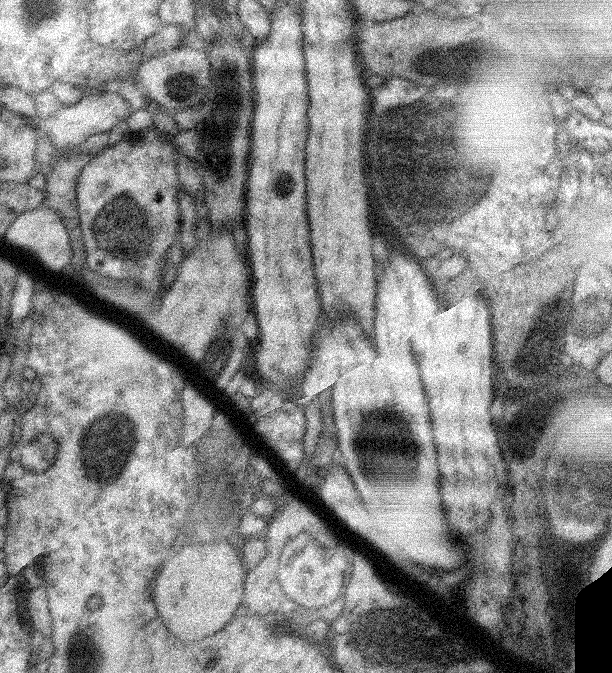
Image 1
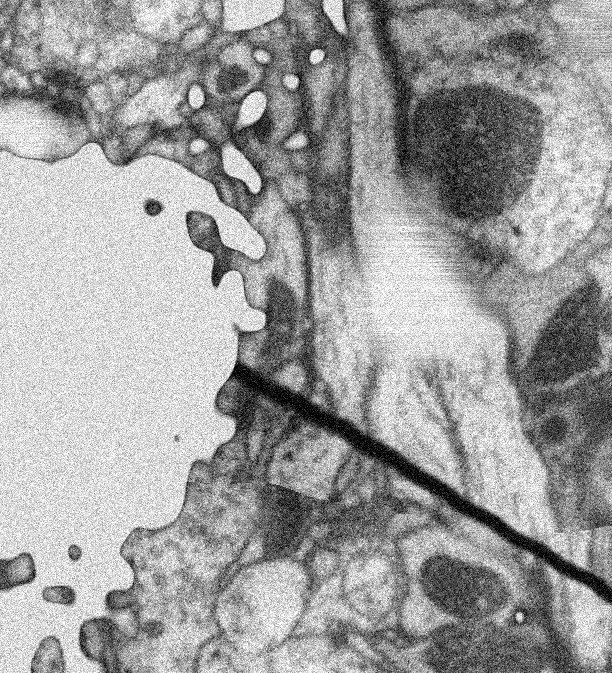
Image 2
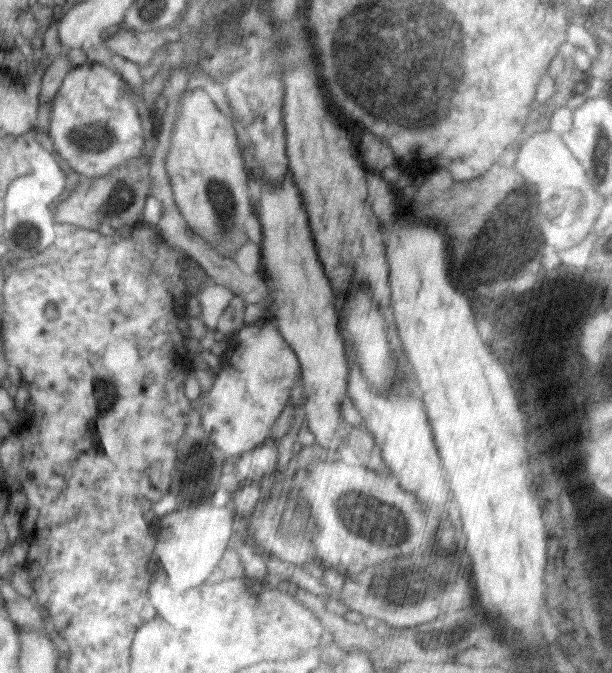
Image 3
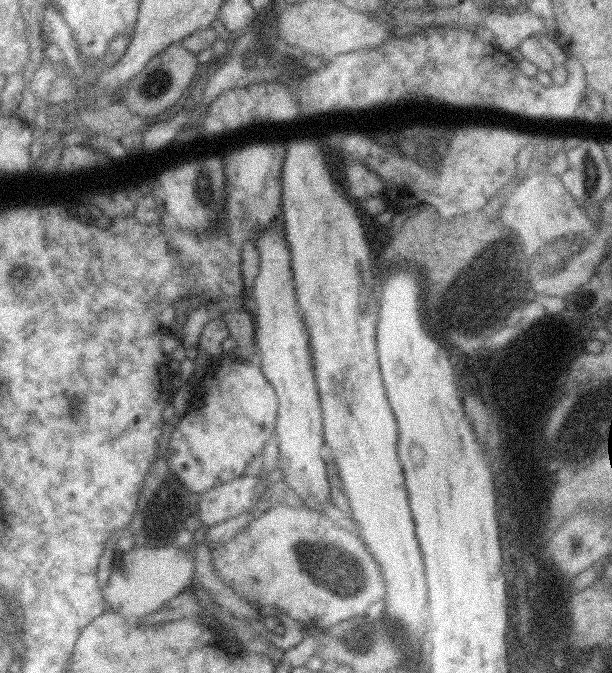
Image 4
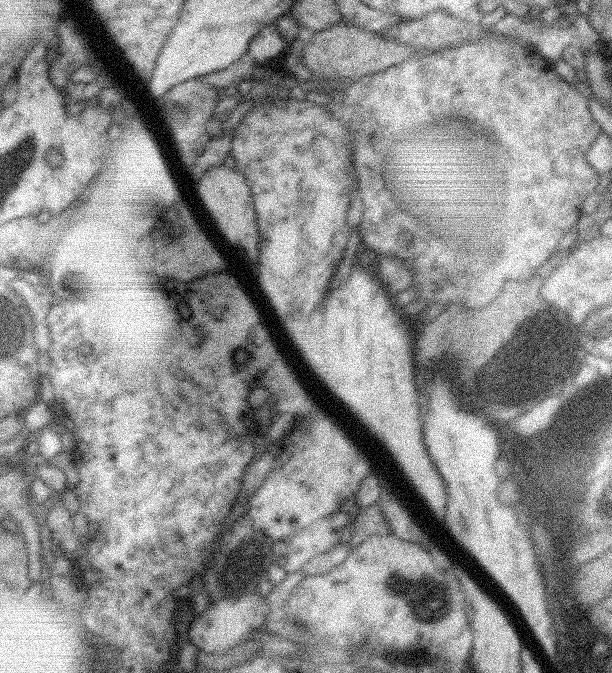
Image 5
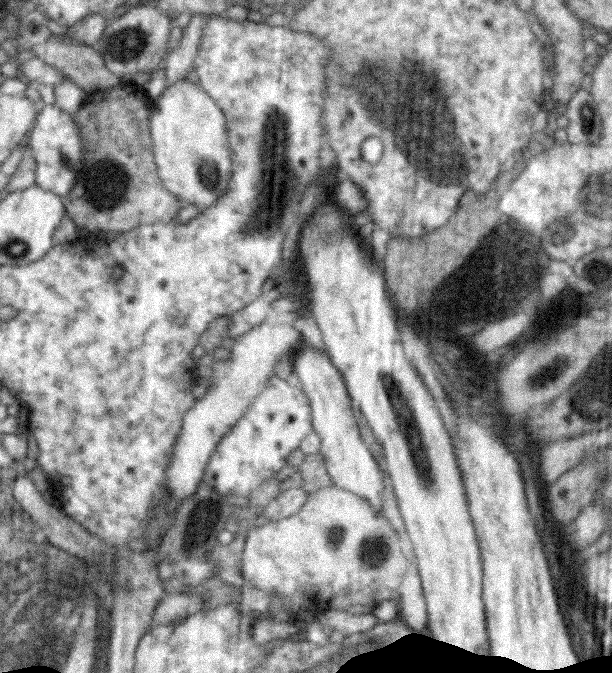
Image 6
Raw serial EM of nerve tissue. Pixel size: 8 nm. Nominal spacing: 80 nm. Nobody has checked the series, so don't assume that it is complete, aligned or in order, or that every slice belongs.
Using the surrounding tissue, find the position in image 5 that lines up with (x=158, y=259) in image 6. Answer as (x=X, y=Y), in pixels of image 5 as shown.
(x=222, y=303)

